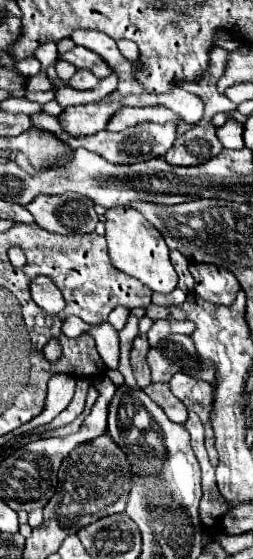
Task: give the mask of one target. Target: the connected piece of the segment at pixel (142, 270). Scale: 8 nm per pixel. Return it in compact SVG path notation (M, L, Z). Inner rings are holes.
M131 206L109 208L105 212L105 226L107 226L105 238L109 244L109 256L117 270L141 280L151 290L163 294L167 294L177 286L177 272L169 260L169 248L161 238L161 234L157 234L157 228L145 222L145 216L141 212L131 210Z

